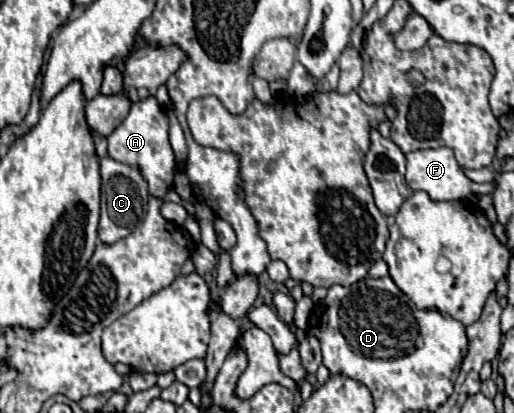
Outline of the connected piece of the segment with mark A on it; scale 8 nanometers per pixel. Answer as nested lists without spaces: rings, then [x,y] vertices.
[[[155,96],[145,98],[143,102],[135,102],[127,114],[127,118],[111,132],[109,136],[109,156],[113,160],[139,166],[143,178],[149,184],[149,194],[155,198],[163,198],[165,192],[173,184],[175,176],[175,154],[169,144],[169,122],[163,106]]]

